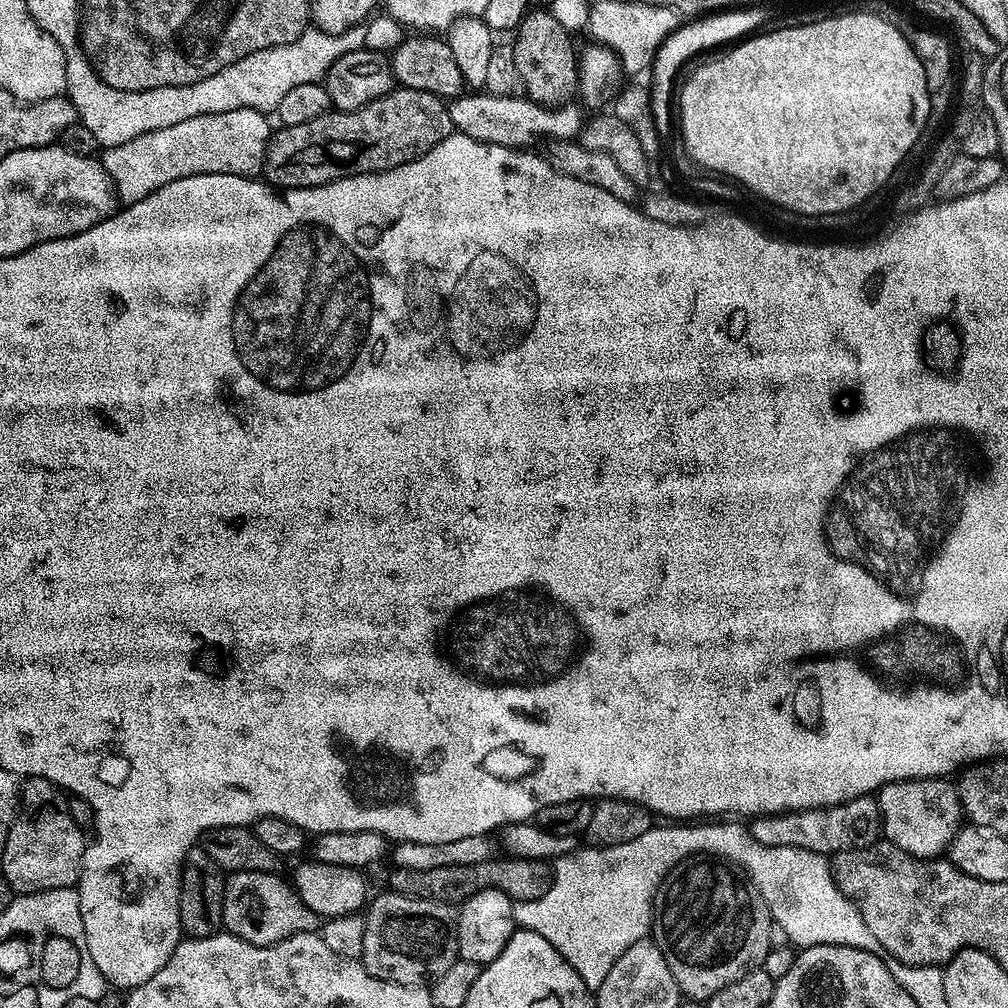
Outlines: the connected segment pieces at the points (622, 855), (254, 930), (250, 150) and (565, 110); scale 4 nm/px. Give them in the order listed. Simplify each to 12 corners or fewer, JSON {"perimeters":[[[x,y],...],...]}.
{"perimeters":[[[664,822],[560,856],[515,905],[590,989],[652,930],[673,868],[729,856],[789,945],[885,955],[829,857]],[[233,872],[223,927],[258,946],[321,917],[276,872]],[[202,114],[103,149],[121,205],[198,174],[255,177],[273,125]],[[457,95],[461,136],[517,150],[538,136],[579,137],[569,102],[546,108],[524,96]]]}

